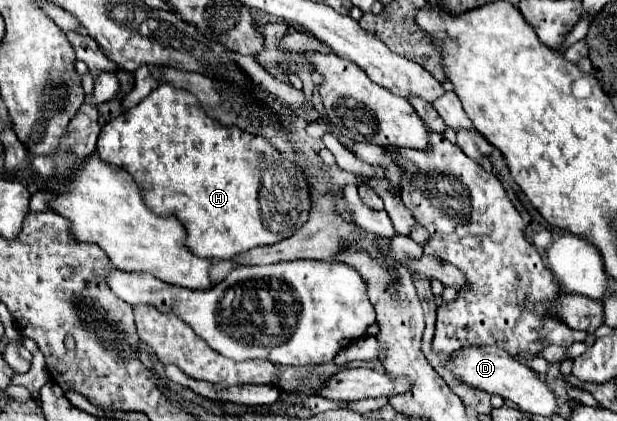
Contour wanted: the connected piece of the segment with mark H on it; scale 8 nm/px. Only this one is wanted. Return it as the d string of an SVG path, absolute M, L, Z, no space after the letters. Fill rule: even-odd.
M158 85L136 107L108 121L100 131L96 153L134 177L144 203L156 215L174 215L186 229L184 245L204 259L232 259L256 245L274 245L294 235L310 213L308 181L294 161L284 159L260 135L250 135L238 127L222 127L204 113L192 93L168 85Z

